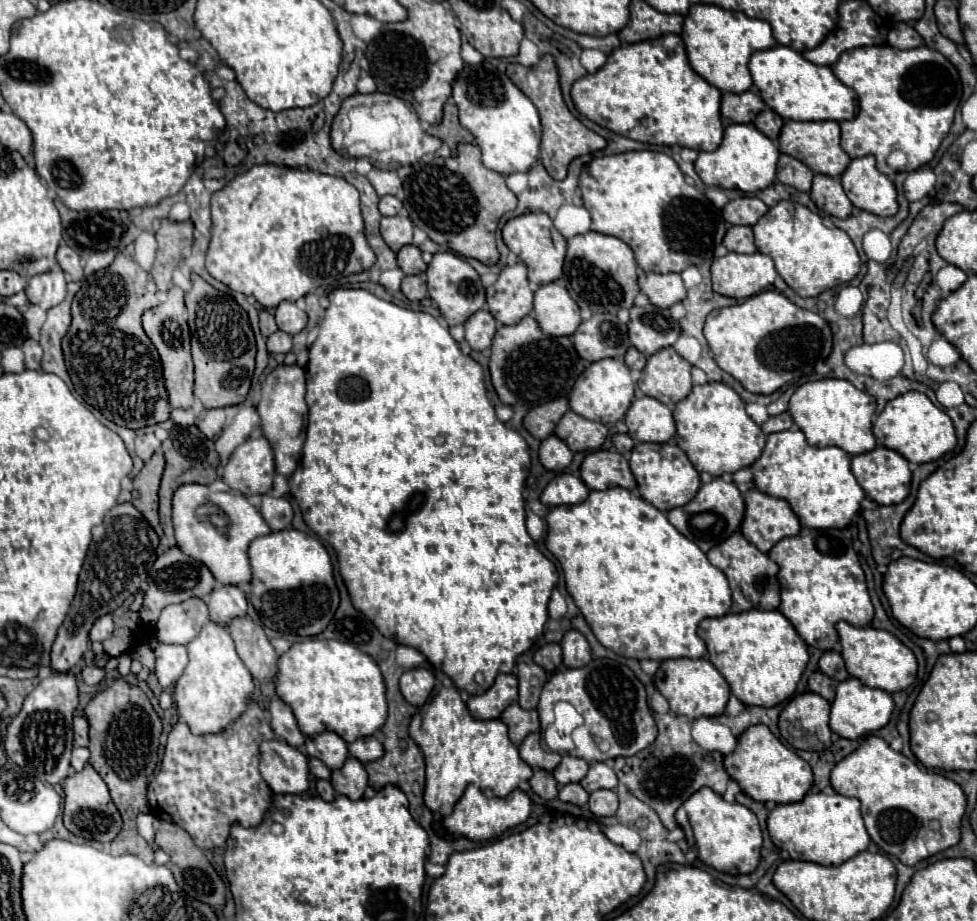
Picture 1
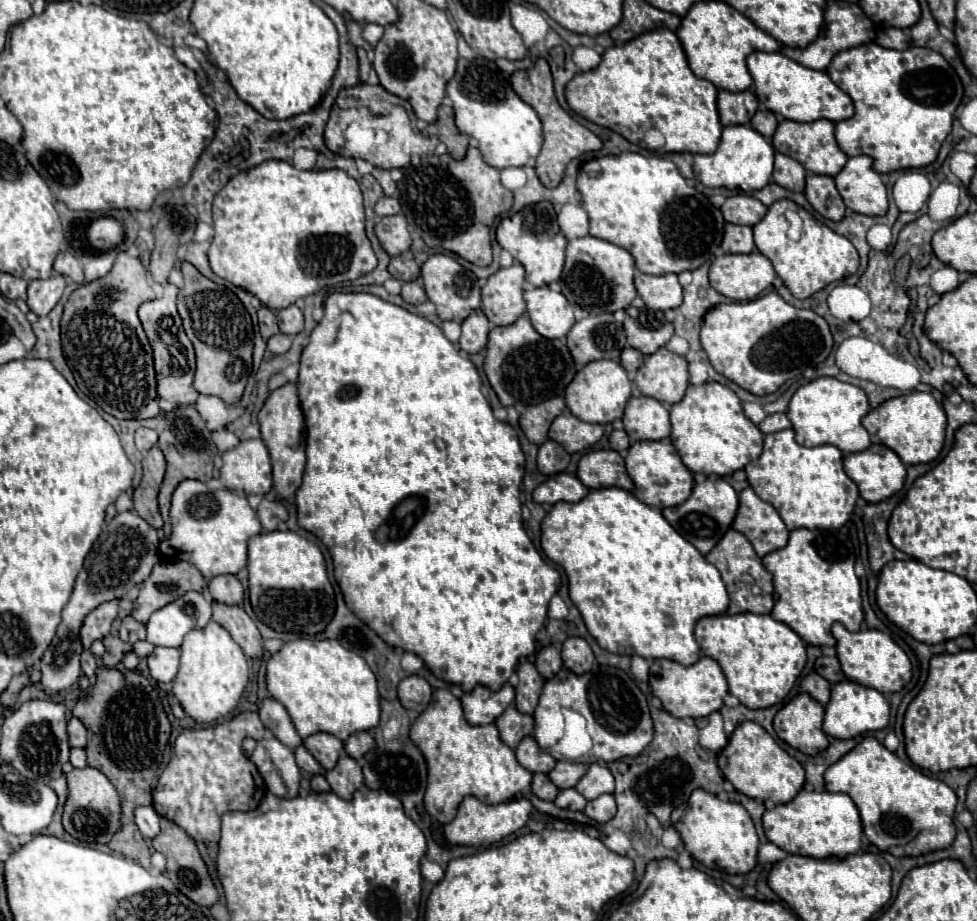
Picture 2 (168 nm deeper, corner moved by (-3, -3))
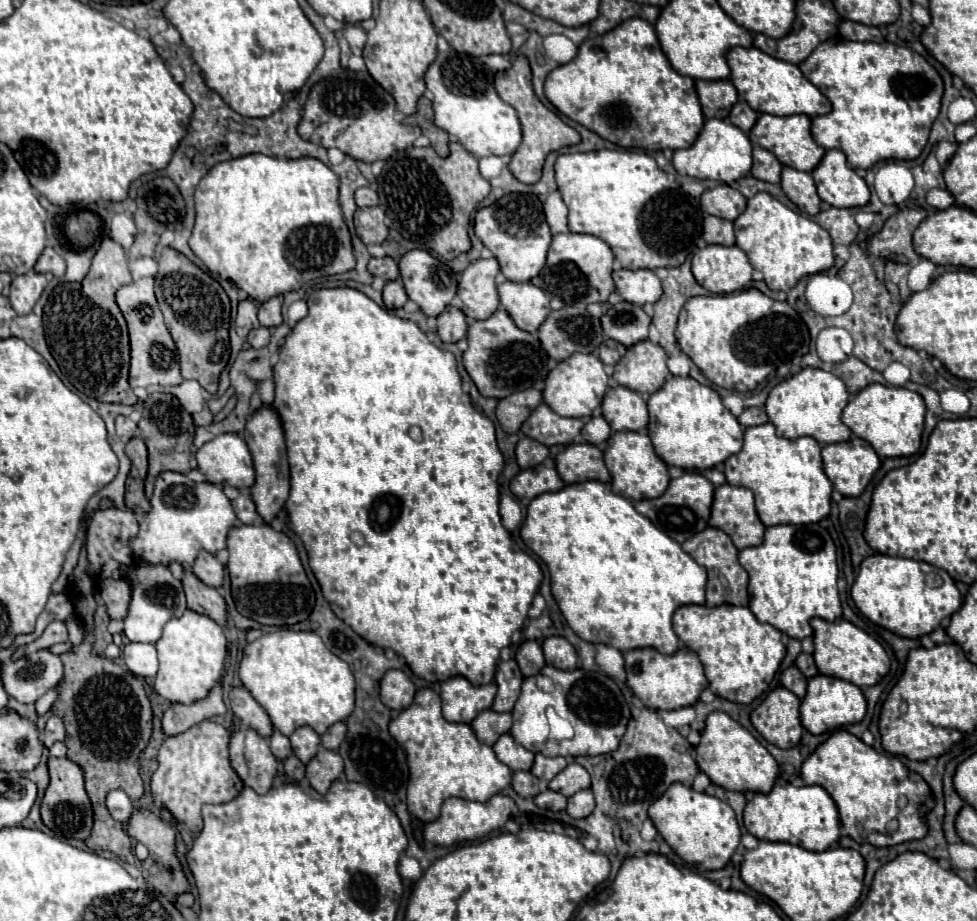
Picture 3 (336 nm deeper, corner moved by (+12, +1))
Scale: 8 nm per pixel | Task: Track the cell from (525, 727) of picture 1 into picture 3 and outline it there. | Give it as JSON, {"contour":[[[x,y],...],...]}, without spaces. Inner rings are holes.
{"contour":[[[484,710],[470,722],[470,728],[474,730],[476,738],[488,746],[492,746],[498,740],[498,736],[510,732],[510,726],[512,726],[512,716],[508,712],[500,714],[494,710]]]}

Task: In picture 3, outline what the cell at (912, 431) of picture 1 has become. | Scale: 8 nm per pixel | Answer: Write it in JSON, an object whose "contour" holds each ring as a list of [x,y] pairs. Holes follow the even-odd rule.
{"contour":[[[868,384],[868,388],[862,388],[842,410],[842,422],[862,440],[868,440],[872,448],[876,448],[876,454],[880,458],[890,456],[912,456],[920,448],[922,428],[924,428],[924,414],[926,406],[920,394],[896,388],[896,386],[884,386],[884,384]]]}

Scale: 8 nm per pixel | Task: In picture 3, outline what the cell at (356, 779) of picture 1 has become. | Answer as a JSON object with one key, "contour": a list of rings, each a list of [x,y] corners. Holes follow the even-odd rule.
{"contour":[[[322,746],[318,748],[318,754],[306,764],[306,778],[310,786],[320,794],[326,794],[330,784],[336,778],[342,778],[342,772],[344,760],[340,758],[340,754],[334,750],[326,750]]]}

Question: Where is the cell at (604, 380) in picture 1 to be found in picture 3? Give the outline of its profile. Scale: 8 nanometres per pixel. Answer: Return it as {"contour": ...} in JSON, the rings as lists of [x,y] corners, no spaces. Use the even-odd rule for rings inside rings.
{"contour":[[[572,354],[568,360],[558,362],[558,366],[546,376],[546,386],[542,390],[544,402],[560,416],[584,418],[590,416],[594,408],[602,404],[602,398],[608,390],[608,376],[598,356],[594,354]]]}

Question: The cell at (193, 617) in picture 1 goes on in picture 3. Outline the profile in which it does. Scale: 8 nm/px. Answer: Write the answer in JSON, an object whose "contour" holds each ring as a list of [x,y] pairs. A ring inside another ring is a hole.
{"contour":[[[134,560],[130,564],[122,564],[118,568],[124,580],[132,584],[132,596],[128,614],[124,618],[124,634],[130,642],[146,642],[154,644],[162,636],[162,628],[170,618],[180,616],[186,610],[186,596],[182,590],[182,582],[172,576],[168,566],[148,564],[144,560]]]}

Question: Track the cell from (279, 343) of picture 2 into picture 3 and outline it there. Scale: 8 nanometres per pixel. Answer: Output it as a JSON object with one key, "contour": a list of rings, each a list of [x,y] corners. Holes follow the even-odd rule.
{"contour":[[[264,326],[254,328],[254,330],[248,334],[248,344],[250,344],[252,348],[264,348],[264,346],[268,346],[268,342],[270,342],[270,330],[264,328]]]}

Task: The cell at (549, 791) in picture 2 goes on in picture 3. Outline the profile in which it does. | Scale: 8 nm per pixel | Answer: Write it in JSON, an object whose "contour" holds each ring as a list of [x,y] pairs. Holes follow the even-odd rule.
{"contour":[[[516,772],[512,776],[512,788],[516,790],[518,796],[532,798],[532,796],[536,796],[540,792],[540,782],[530,772]]]}

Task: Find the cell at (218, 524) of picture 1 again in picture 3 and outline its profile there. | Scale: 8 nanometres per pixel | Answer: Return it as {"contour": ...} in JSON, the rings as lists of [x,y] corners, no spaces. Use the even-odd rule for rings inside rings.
{"contour":[[[162,472],[156,478],[154,484],[154,494],[150,498],[152,510],[140,520],[140,530],[138,534],[132,538],[132,552],[134,556],[150,562],[150,564],[170,564],[172,560],[180,562],[180,564],[194,564],[198,550],[208,550],[212,554],[216,554],[218,550],[226,548],[226,536],[230,532],[230,528],[236,524],[236,514],[234,508],[230,504],[230,500],[226,498],[226,494],[222,492],[220,486],[210,484],[210,482],[200,482],[200,484],[192,484],[184,474],[180,472]]]}

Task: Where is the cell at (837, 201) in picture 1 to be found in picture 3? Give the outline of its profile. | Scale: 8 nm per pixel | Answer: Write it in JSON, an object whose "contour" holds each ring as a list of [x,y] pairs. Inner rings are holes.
{"contour":[[[784,166],[782,170],[782,180],[780,186],[784,190],[784,194],[806,214],[814,216],[820,212],[820,198],[812,180],[812,174],[808,172],[800,172],[794,168]]]}

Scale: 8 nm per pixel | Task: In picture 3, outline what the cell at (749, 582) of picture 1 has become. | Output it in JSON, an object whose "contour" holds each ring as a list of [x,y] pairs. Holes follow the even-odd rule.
{"contour":[[[706,528],[704,532],[698,532],[696,536],[688,538],[682,544],[684,552],[690,554],[700,566],[708,572],[708,584],[706,584],[706,606],[720,606],[720,604],[734,604],[734,606],[748,606],[748,574],[738,564],[738,550],[734,548],[728,534],[724,534],[718,528]]]}

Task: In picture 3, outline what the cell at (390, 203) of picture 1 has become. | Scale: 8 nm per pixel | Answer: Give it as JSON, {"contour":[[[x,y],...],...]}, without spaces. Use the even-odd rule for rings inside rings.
{"contour":[[[358,188],[354,192],[354,200],[360,208],[366,208],[366,206],[378,206],[378,194],[372,190],[372,188]]]}

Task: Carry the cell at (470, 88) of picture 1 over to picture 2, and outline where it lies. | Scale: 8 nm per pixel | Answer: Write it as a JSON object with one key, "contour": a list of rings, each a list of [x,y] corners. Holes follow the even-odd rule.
{"contour":[[[459,58],[457,72],[447,84],[447,96],[453,100],[457,128],[479,142],[479,150],[487,164],[503,170],[525,166],[531,158],[537,158],[543,144],[541,120],[537,112],[515,94],[509,76],[505,76],[495,62],[487,58]]]}

